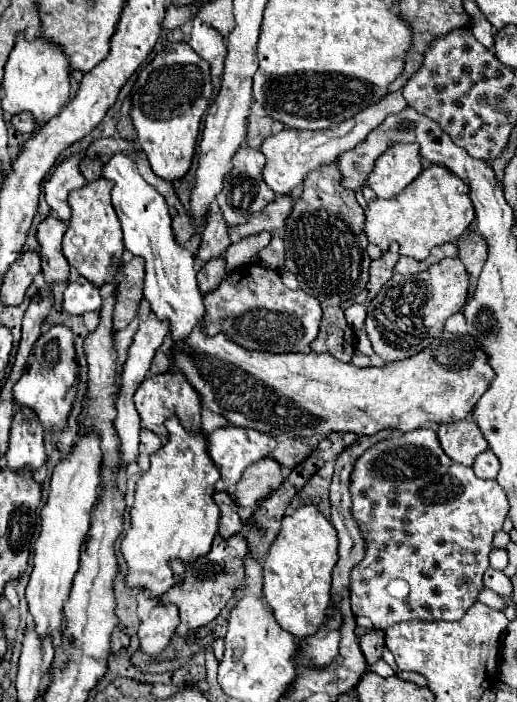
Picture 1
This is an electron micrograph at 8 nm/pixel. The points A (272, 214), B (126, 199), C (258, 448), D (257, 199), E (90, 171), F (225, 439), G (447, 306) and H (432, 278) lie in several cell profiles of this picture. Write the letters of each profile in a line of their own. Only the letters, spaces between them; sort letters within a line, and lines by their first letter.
A
B
C F
D
E
G H

